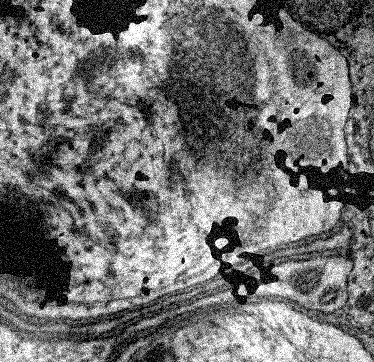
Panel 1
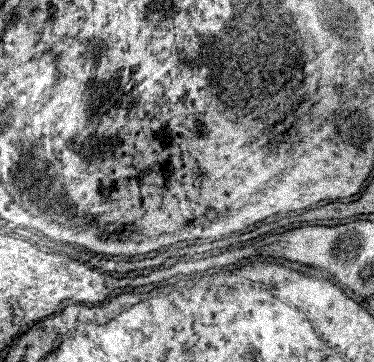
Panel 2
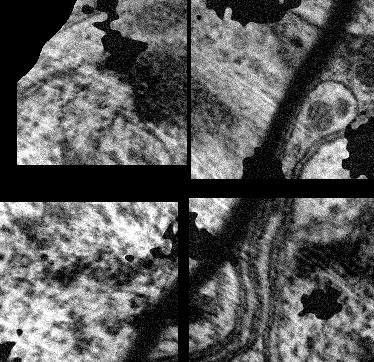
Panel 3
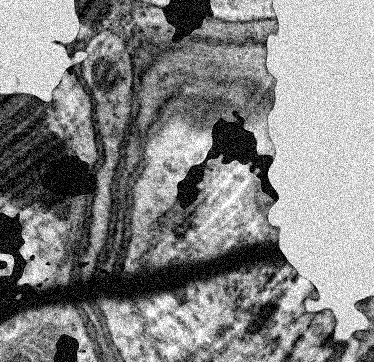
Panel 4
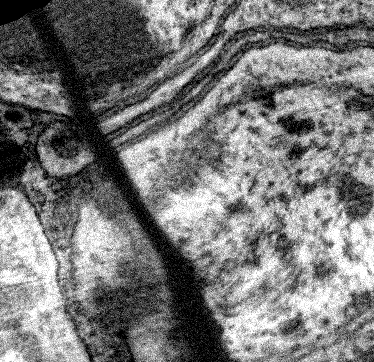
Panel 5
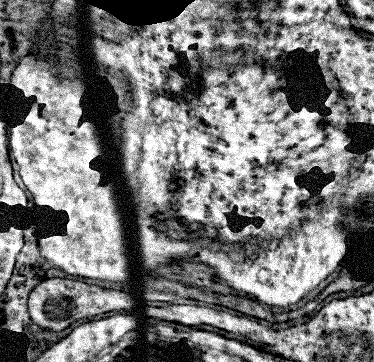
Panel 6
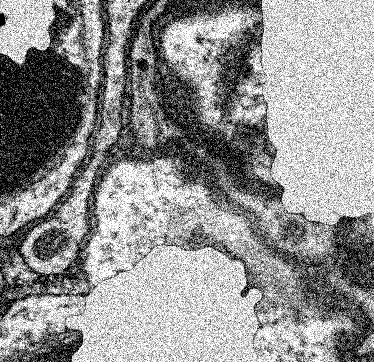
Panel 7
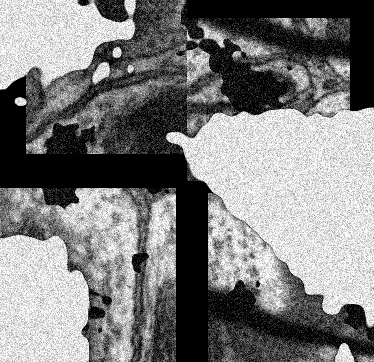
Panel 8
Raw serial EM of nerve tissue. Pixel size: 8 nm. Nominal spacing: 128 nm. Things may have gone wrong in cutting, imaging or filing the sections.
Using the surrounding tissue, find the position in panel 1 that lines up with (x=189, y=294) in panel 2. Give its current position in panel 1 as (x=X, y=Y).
(x=193, y=325)

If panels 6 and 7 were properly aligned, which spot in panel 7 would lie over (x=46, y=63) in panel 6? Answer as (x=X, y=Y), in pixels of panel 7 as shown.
(x=262, y=333)

